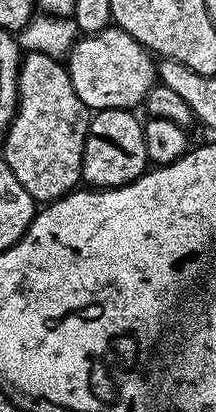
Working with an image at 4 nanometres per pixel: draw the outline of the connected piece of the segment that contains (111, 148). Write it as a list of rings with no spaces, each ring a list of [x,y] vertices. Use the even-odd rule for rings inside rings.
[[[98,109],[90,116],[81,164],[81,180],[86,186],[94,189],[114,189],[139,179],[142,173],[146,172],[150,160],[147,155],[147,143],[143,139],[145,127],[142,118],[137,118],[137,115],[128,109]]]

